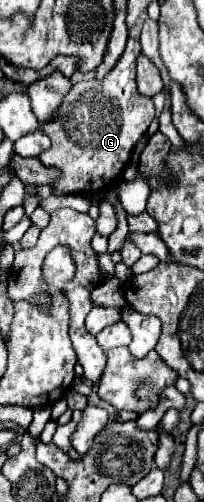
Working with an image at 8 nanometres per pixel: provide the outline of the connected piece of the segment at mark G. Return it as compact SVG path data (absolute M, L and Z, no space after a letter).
M129 37L125 53L113 71L103 81L99 81L97 87L89 87L89 81L75 83L63 99L63 105L59 107L53 121L43 125L43 131L51 139L51 149L43 151L39 159L45 165L55 165L63 171L59 181L53 185L55 195L103 193L129 163L135 143L155 117L153 99L137 91L135 59L139 55L139 41Z

